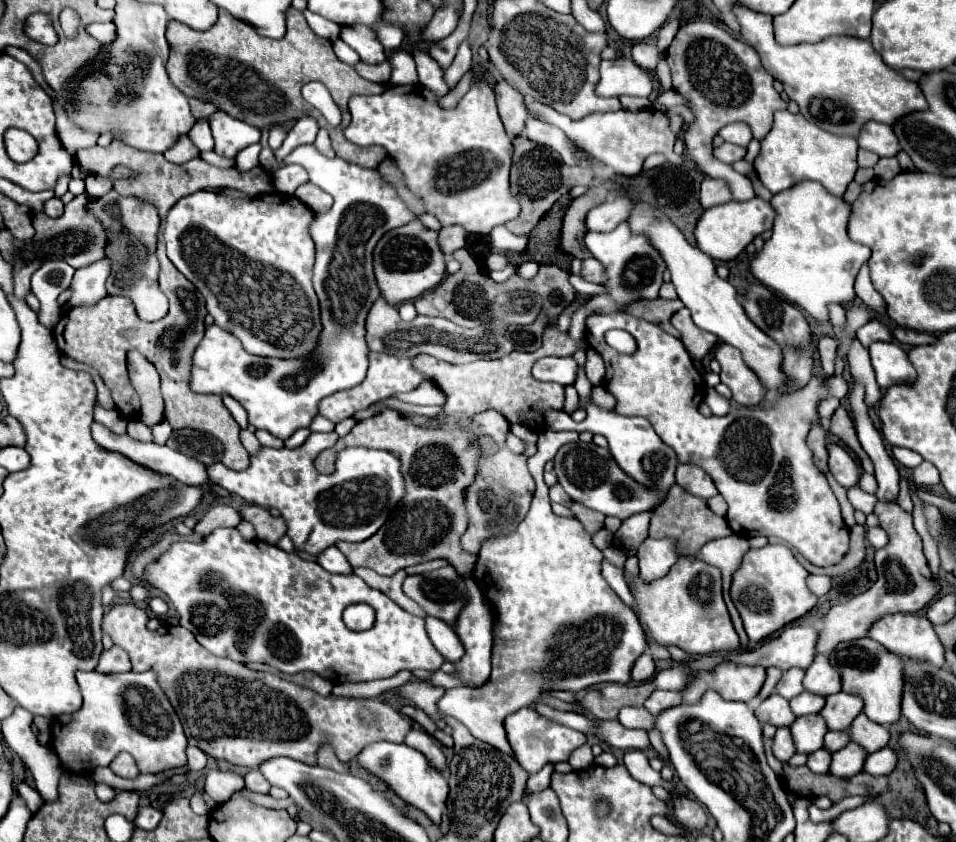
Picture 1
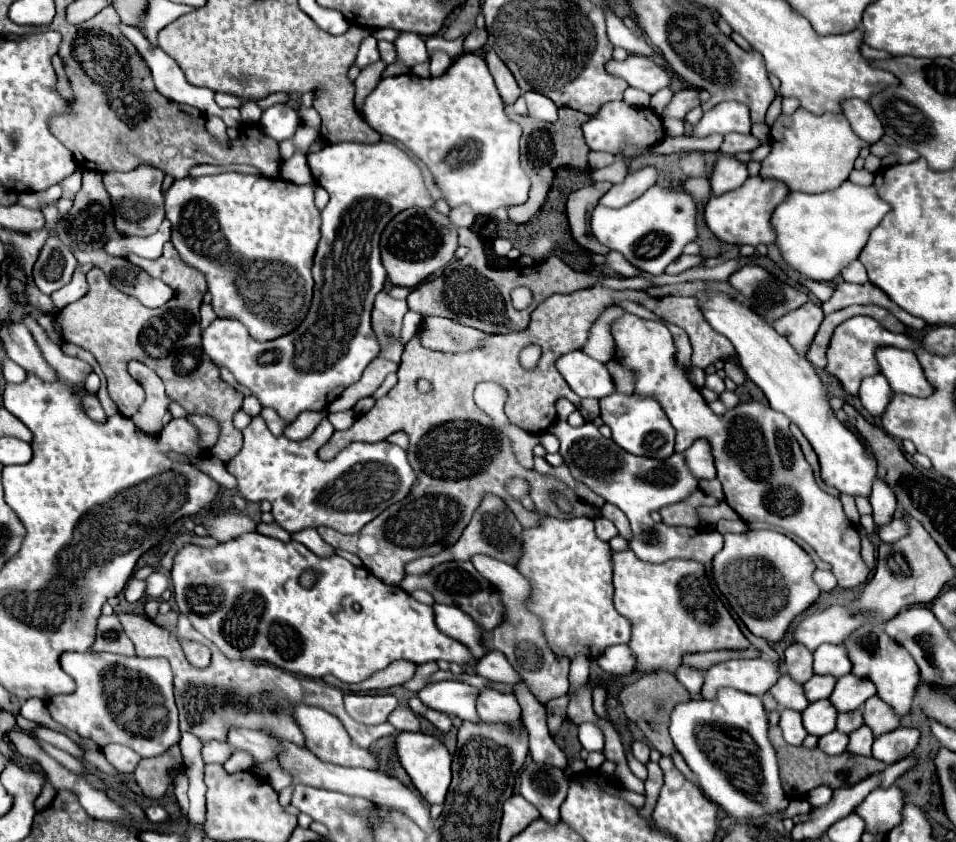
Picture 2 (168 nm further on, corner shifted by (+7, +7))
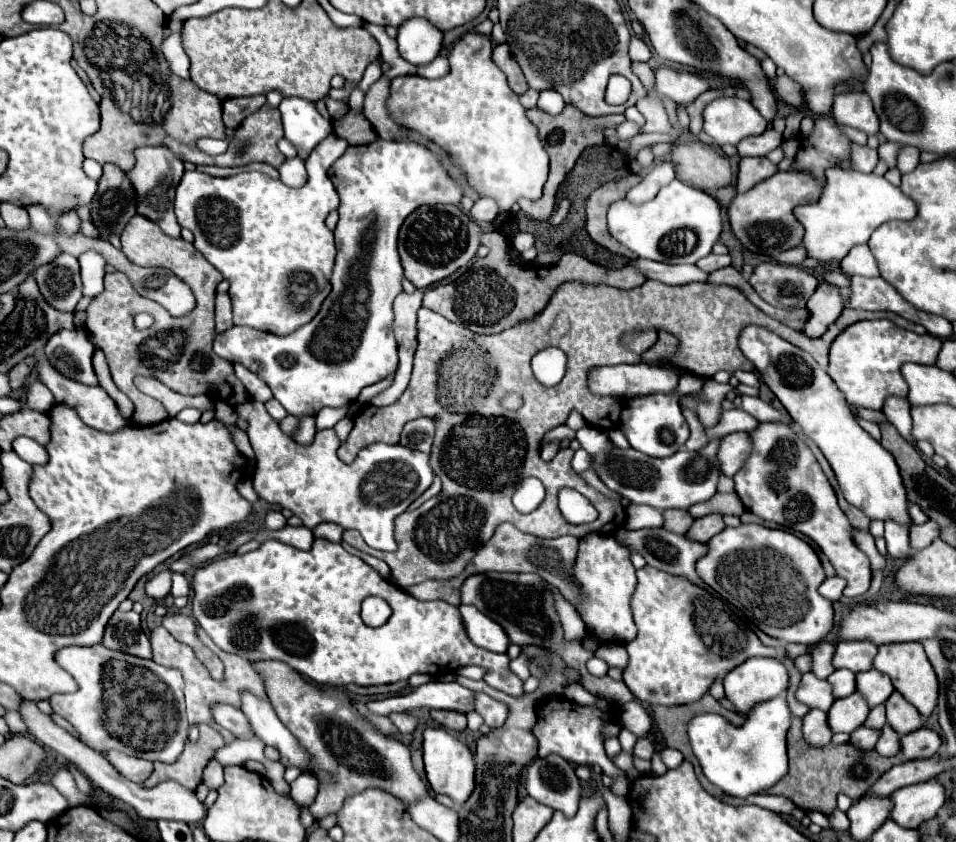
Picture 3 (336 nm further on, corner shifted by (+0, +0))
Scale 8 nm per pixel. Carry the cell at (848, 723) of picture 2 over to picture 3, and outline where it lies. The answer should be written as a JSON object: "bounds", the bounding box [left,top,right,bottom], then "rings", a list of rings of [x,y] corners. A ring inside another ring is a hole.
{"bounds":[864,705,886,729],"rings":[[[884,705],[874,707],[874,709],[868,713],[868,719],[864,721],[866,727],[874,727],[874,729],[880,729],[884,723],[886,723],[886,717],[884,717]]]}

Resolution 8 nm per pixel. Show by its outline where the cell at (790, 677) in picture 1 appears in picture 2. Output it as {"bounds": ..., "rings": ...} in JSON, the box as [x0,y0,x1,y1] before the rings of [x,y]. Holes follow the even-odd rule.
{"bounds":[785,642,813,684],"rings":[[[795,642],[785,650],[785,666],[789,676],[805,684],[813,676],[813,654],[803,644]]]}

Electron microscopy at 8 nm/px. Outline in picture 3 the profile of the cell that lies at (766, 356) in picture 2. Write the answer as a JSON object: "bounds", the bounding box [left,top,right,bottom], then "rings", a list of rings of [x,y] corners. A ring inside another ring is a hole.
{"bounds":[738,325,912,525],"rings":[[[748,325],[740,331],[738,347],[744,357],[754,363],[760,379],[778,397],[792,421],[820,447],[834,469],[844,499],[862,509],[870,519],[896,519],[898,523],[912,525],[906,513],[908,501],[894,457],[856,423],[856,415],[848,407],[842,391],[838,391],[836,383],[832,383],[830,375],[812,355],[758,325]]]}

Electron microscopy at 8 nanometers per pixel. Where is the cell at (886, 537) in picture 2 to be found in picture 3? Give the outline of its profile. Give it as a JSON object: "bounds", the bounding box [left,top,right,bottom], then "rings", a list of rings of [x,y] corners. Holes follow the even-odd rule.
{"bounds":[910,521,938,551],"rings":[[[932,521],[910,527],[910,543],[912,543],[914,551],[928,547],[932,543],[932,539],[936,539],[936,537],[938,537],[938,525]]]}

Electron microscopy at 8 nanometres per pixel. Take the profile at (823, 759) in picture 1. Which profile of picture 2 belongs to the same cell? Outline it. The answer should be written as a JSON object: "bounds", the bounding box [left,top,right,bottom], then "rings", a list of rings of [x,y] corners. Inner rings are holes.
{"bounds":[819,730,849,754],"rings":[[[833,730],[833,732],[825,734],[825,736],[821,736],[821,740],[819,740],[819,748],[823,752],[827,752],[827,754],[841,754],[841,752],[845,752],[847,744],[849,744],[849,734],[839,732],[839,730]]]}

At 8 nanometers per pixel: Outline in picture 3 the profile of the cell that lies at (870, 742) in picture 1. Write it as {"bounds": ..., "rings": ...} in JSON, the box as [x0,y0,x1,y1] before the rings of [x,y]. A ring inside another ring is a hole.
{"bounds":[884,691,924,735],"rings":[[[894,691],[884,705],[886,705],[886,721],[898,735],[912,733],[924,725],[916,707],[912,707],[900,693]]]}

